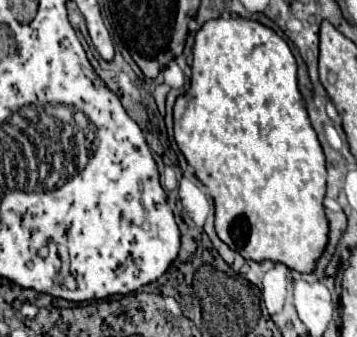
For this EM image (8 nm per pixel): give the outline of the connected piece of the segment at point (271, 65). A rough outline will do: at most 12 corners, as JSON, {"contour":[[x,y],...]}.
{"contour":[[196,33],[174,139],[248,261],[312,273],[326,161],[296,59]]}

